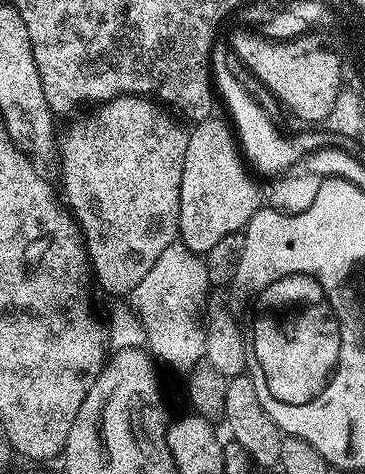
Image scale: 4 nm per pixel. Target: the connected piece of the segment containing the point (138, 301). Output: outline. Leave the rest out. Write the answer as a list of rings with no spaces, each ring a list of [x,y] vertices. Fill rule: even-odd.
[[[181,242],[172,243],[132,293],[132,307],[147,332],[149,351],[170,368],[189,370],[206,355],[204,309],[211,289],[210,272],[202,260]]]

